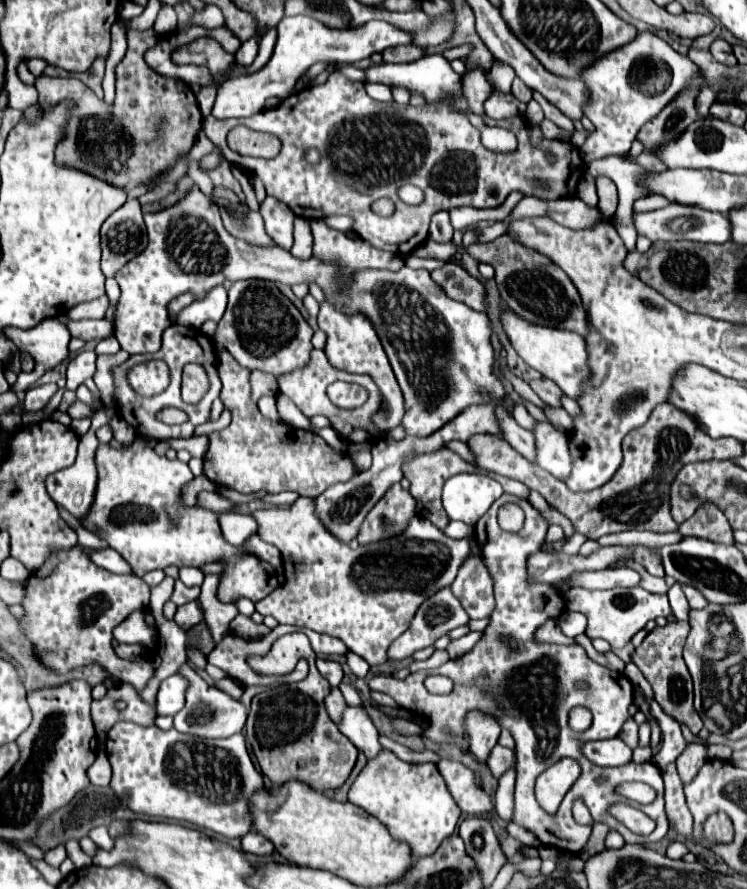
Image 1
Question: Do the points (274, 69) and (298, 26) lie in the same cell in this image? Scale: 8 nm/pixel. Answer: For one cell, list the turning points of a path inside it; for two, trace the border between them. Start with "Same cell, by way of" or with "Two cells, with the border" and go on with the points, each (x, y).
Same cell, by way of (287, 43)

